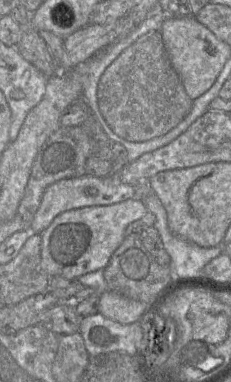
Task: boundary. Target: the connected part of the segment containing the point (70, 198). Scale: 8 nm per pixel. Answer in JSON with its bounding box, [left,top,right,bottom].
[30,175,136,233]

